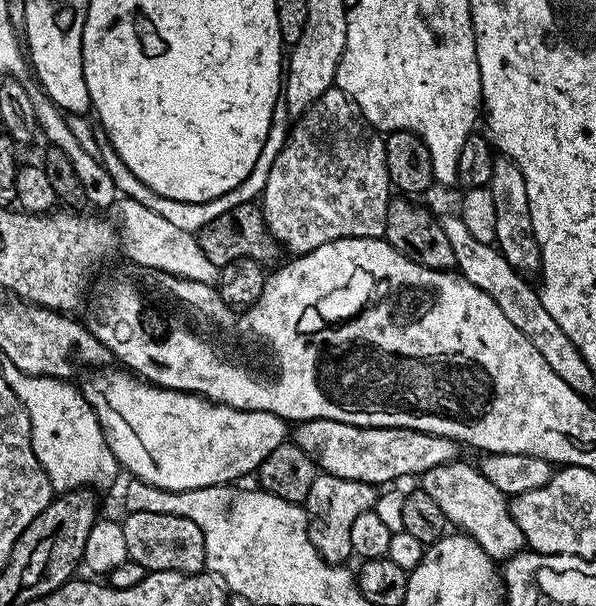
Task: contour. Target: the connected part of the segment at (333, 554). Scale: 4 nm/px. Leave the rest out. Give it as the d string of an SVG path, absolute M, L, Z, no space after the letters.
M327 474L317 475L314 486L310 486L310 494L306 501L308 533L310 542L326 562L344 564L347 556L353 555L350 546L350 526L354 526L354 518L358 518L358 514L375 509L377 495L378 488L375 484Z

